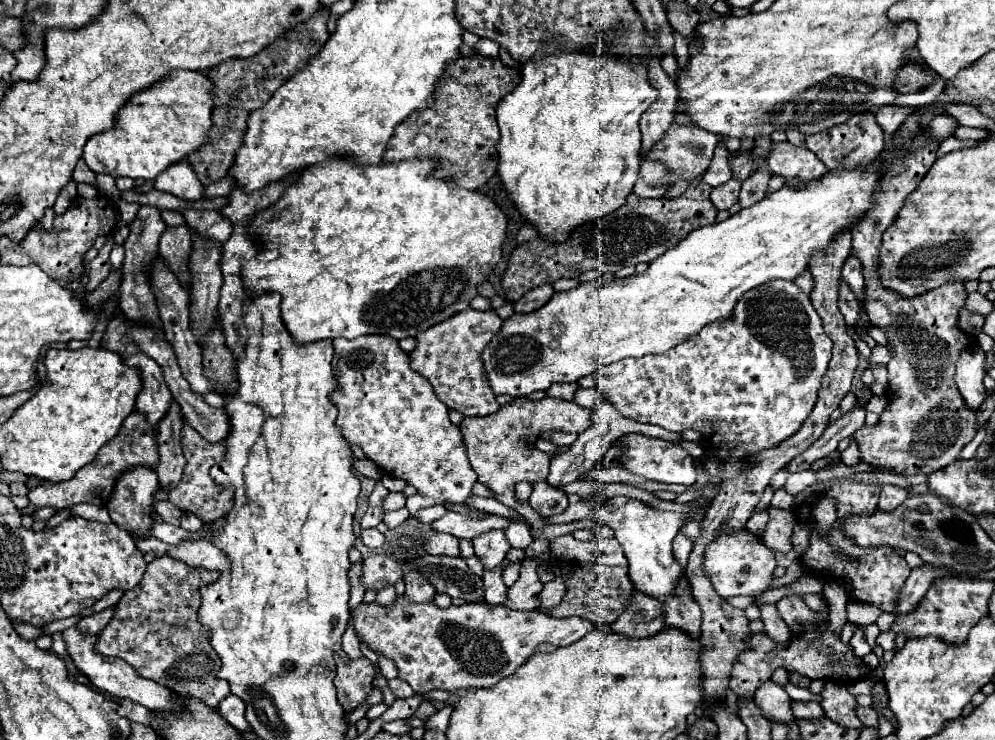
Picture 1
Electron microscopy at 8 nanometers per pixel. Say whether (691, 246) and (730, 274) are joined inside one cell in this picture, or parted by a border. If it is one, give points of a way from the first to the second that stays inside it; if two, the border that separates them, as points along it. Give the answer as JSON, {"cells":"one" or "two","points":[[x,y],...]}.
{"cells":"one","points":[[728,253]]}

